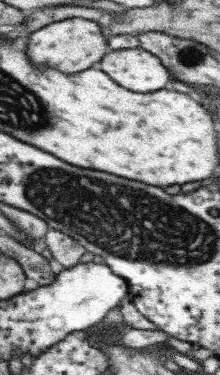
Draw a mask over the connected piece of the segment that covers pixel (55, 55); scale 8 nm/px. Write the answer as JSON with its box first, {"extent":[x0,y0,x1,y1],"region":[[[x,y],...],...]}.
{"extent":[27,18,108,73],"region":[[[83,18],[66,19],[45,25],[28,37],[27,57],[36,66],[46,66],[49,69],[57,69],[61,73],[79,73],[96,65],[103,56],[107,55],[108,39],[101,34],[100,26],[96,21]]]}

